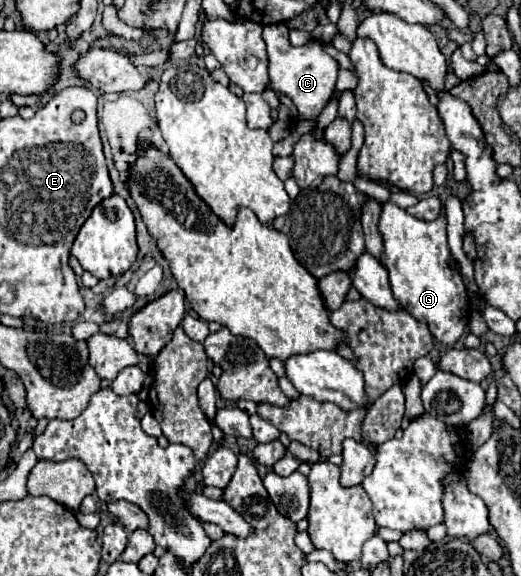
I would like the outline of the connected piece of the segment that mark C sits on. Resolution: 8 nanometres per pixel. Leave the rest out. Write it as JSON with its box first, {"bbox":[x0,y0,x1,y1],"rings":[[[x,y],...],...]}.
{"bbox":[262,24,340,118],"rings":[[[286,24],[264,26],[262,36],[264,36],[268,58],[270,58],[270,66],[268,66],[270,88],[276,88],[282,94],[286,94],[304,118],[316,118],[322,112],[322,108],[328,104],[334,92],[334,84],[338,80],[338,70],[340,70],[338,62],[330,54],[324,52],[318,40],[312,40],[300,48],[290,46]]]}

